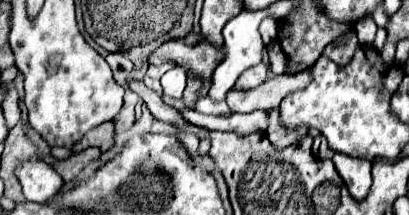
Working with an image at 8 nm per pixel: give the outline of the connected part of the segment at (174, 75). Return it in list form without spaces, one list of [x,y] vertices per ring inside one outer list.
[[[171,69],[161,77],[161,85],[163,85],[163,93],[175,99],[183,97],[185,85],[187,85],[187,73],[183,73],[183,69]]]

